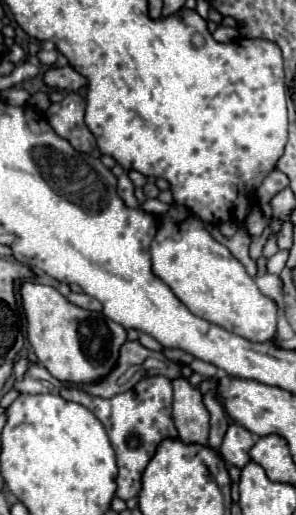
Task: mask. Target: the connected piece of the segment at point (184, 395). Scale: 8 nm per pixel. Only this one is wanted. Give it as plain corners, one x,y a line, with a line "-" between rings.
172,380
174,386
174,424
184,444
206,444
210,430
210,414
202,404
202,394
188,380

